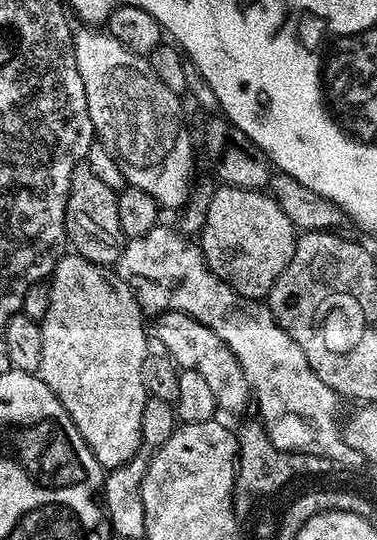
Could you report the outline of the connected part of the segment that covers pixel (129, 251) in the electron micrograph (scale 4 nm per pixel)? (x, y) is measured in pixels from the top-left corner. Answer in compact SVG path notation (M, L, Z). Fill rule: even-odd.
M156 226L141 238L127 240L117 261L119 276L135 293L139 307L151 318L166 311L189 314L194 320L201 322L201 326L209 326L209 330L213 330L213 334L217 334L217 338L221 338L221 342L225 342L229 350L233 350L247 379L247 385L252 390L254 403L259 403L258 415L273 446L284 448L289 452L323 456L325 459L331 459L336 466L349 469L361 454L357 446L353 446L345 435L341 420L339 424L340 397L335 395L332 388L325 386L321 378L317 378L301 346L297 346L297 342L293 342L293 338L289 338L289 334L281 330L266 303L237 294L226 282L217 278L217 274L209 270L209 266L203 260L202 251L196 245L194 248L190 239L184 238L174 227L171 227L172 229L163 227Z

